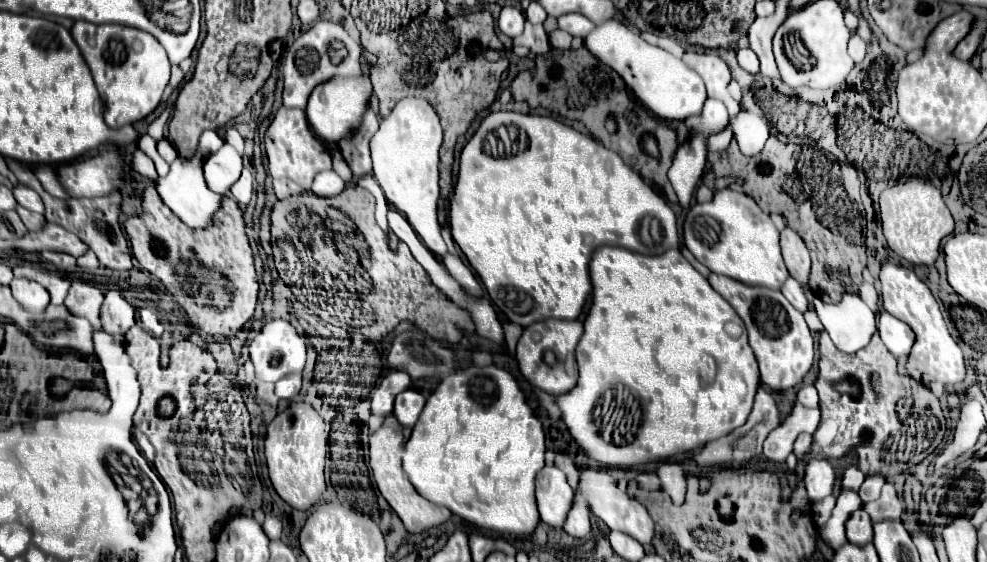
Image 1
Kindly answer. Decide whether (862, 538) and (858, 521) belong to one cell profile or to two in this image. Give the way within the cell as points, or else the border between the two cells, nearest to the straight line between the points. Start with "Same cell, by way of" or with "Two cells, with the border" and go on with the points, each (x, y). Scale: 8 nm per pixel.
Same cell, by way of (854, 531)

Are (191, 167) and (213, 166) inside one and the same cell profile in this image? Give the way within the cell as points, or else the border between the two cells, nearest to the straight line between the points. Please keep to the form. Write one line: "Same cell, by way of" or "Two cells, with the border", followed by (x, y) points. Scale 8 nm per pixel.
Two cells, with the border (223, 195), (209, 190), (203, 176), (202, 167), (205, 158), (220, 150), (224, 143)

